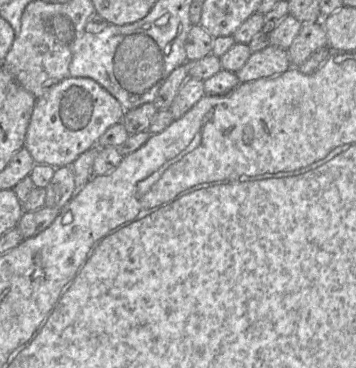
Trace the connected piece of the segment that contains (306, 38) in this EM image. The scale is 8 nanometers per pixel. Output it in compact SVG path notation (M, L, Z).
M321 22L304 23L287 49L291 67L299 67L322 48L327 48L327 37Z

